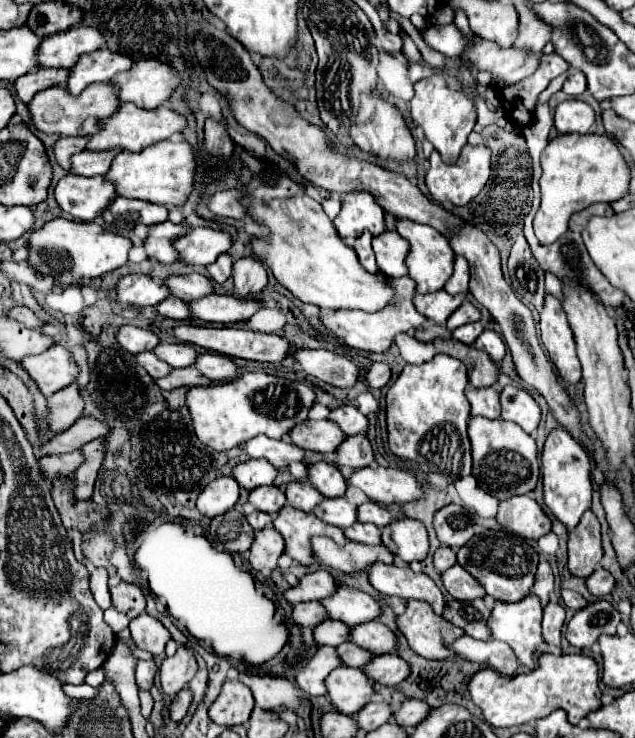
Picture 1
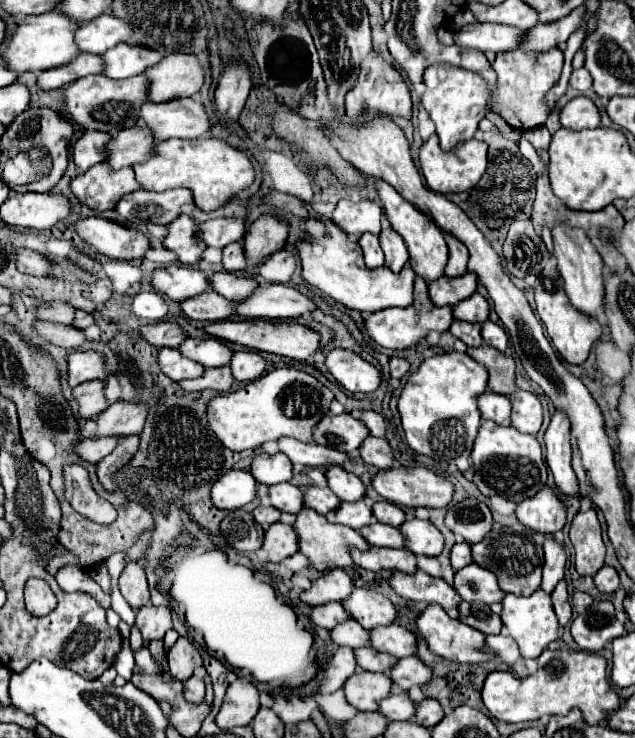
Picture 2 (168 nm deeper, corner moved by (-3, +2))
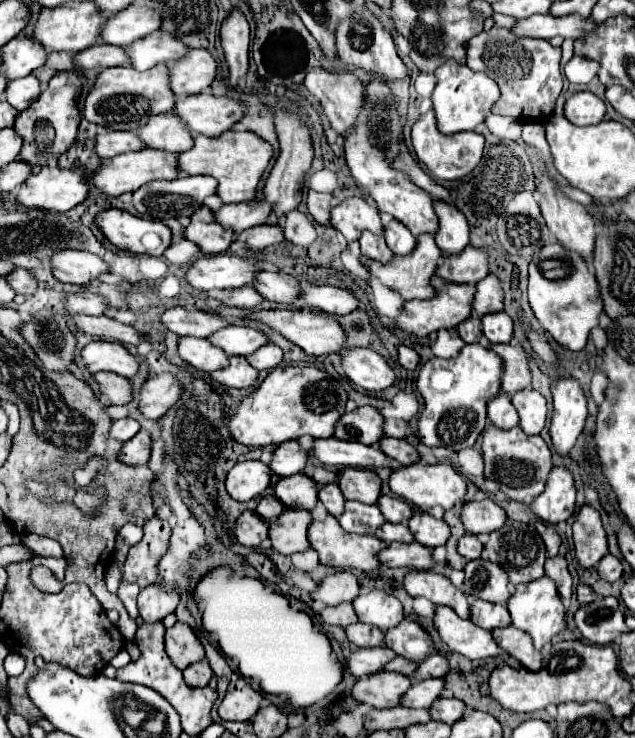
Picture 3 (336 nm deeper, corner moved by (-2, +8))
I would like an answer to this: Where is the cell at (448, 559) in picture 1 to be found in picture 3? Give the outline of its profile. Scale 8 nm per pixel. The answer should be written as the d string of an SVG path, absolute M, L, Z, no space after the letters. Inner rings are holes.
M466 534L458 542L458 554L464 556L464 558L468 558L468 560L480 558L482 550L484 550L484 544L480 542L480 538L476 534Z

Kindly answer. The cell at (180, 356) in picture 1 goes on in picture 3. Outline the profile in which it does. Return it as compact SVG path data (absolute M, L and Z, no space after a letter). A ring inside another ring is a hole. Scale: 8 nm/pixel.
M228 326L226 330L218 330L218 334L212 334L210 342L222 346L222 350L226 350L226 354L230 356L248 356L258 348L270 344L270 338L256 328Z

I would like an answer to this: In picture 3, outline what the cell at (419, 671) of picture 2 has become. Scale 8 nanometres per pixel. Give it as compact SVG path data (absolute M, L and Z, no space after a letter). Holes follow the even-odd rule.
M432 654L430 658L426 658L424 662L418 664L418 670L414 672L412 680L426 680L426 678L440 678L446 676L450 670L446 656L442 654Z

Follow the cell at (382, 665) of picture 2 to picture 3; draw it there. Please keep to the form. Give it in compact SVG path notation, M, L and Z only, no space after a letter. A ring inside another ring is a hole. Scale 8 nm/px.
M394 658L392 662L388 662L386 664L386 670L392 670L392 672L400 672L400 674L404 674L404 676L412 676L414 672L416 672L416 668L418 668L418 664L414 664L414 662L410 662L410 660L406 660L406 658Z

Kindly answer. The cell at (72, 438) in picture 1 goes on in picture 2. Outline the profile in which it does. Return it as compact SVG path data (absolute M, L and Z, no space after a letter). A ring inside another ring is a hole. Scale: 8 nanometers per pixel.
M115 402L107 410L95 416L97 432L91 438L119 436L119 434L139 434L143 430L147 416L147 406Z

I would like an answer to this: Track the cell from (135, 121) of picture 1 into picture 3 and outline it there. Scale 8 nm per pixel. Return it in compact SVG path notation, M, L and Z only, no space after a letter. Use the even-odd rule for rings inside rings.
M198 94L186 96L176 102L170 114L178 114L194 134L218 138L246 114L246 104L226 96Z

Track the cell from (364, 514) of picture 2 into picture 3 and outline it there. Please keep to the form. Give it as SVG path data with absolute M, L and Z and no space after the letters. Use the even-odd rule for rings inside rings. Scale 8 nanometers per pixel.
M346 502L346 510L338 518L338 522L346 532L374 534L386 522L386 518L382 516L382 512L376 504L368 506L362 502Z

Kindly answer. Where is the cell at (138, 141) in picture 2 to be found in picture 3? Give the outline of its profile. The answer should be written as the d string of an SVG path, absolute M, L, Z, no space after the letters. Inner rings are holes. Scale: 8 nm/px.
M158 114L150 118L150 122L138 128L140 138L148 144L148 148L168 150L168 152L186 152L194 146L194 134L186 128L182 118L176 114Z

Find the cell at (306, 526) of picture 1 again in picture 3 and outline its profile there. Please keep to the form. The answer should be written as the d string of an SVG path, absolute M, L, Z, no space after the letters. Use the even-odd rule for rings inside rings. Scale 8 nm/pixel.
M326 516L322 522L314 520L308 530L308 540L312 548L320 554L320 562L326 566L332 566L336 570L360 570L360 572L370 572L380 566L378 552L384 550L388 544L378 540L376 536L358 536L358 534L348 534L342 530L338 520L334 516Z

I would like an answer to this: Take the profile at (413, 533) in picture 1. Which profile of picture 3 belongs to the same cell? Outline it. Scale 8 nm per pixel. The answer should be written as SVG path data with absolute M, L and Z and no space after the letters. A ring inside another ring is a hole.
M414 512L408 526L410 526L414 538L428 548L446 544L448 536L450 536L450 526L444 520L436 520L428 512Z

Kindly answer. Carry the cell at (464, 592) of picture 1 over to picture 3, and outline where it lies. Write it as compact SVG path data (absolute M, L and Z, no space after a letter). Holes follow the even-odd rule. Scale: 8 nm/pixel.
M470 560L464 572L466 572L466 580L462 584L464 594L498 604L508 602L508 598L512 596L508 590L508 576L502 566L486 560Z

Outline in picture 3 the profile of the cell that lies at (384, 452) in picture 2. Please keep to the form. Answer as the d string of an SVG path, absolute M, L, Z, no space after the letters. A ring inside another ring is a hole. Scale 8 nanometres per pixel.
M382 438L380 440L380 448L384 450L384 454L394 458L400 466L408 466L408 464L414 464L414 462L420 460L420 454L416 452L416 448L412 444L408 444L406 440Z

